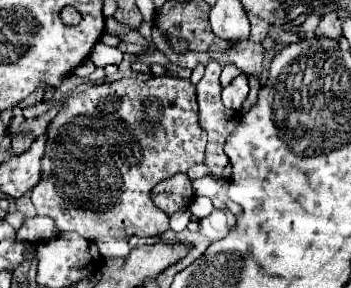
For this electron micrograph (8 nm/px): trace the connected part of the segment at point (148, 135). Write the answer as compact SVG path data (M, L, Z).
M124 77L114 83L94 85L68 97L48 125L42 179L32 189L30 199L38 215L52 217L60 231L76 231L92 241L104 235L116 239L156 237L168 229L168 215L152 205L152 187L176 173L186 173L196 163L204 163L204 147L206 131L198 125L196 87L190 79L152 77L142 81Z

